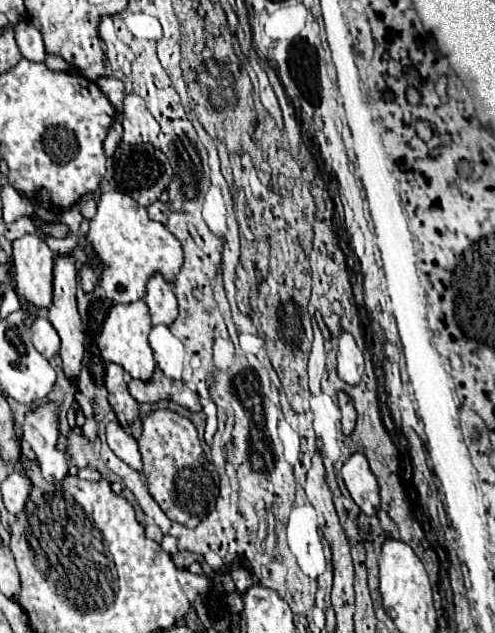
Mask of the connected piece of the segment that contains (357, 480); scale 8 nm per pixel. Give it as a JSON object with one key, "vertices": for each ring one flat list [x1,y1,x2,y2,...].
{"vertices":[[353,454,341,468,341,476,345,480,345,486,355,500,355,504,361,508,363,514,375,516,379,510,379,486,369,470,367,458,363,454]]}

